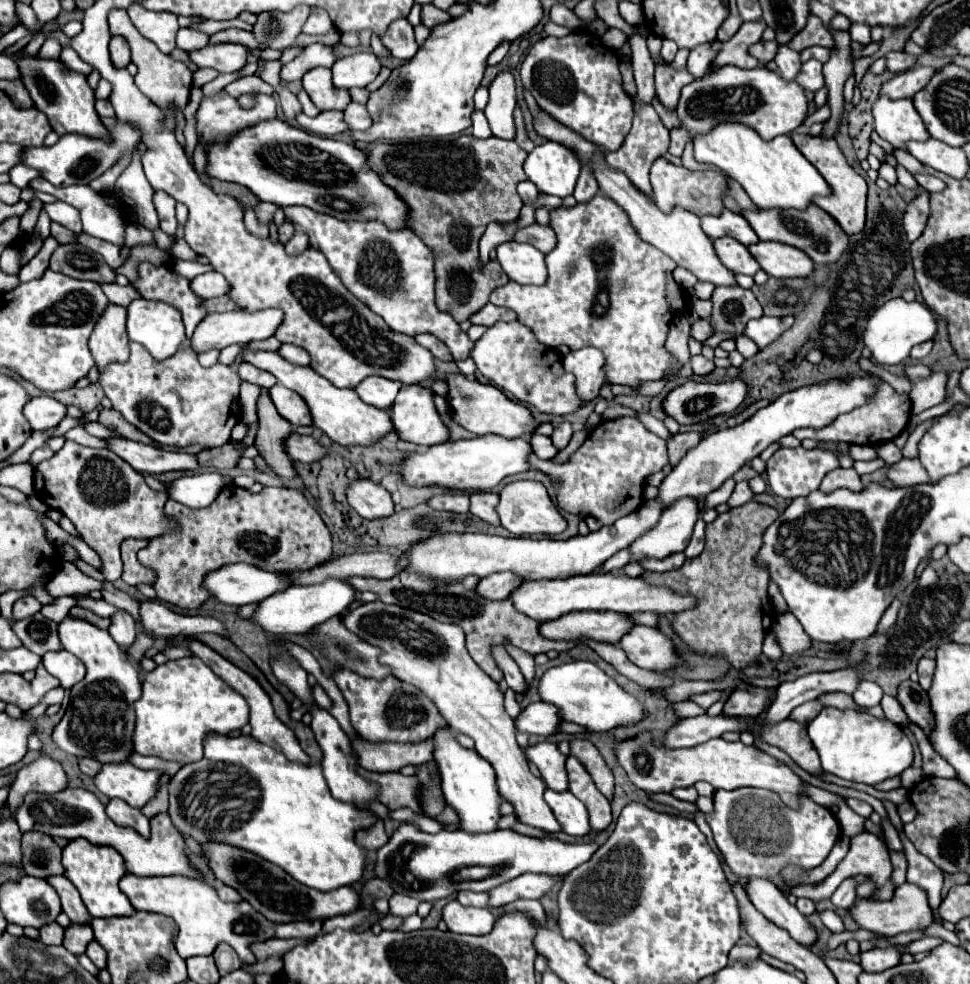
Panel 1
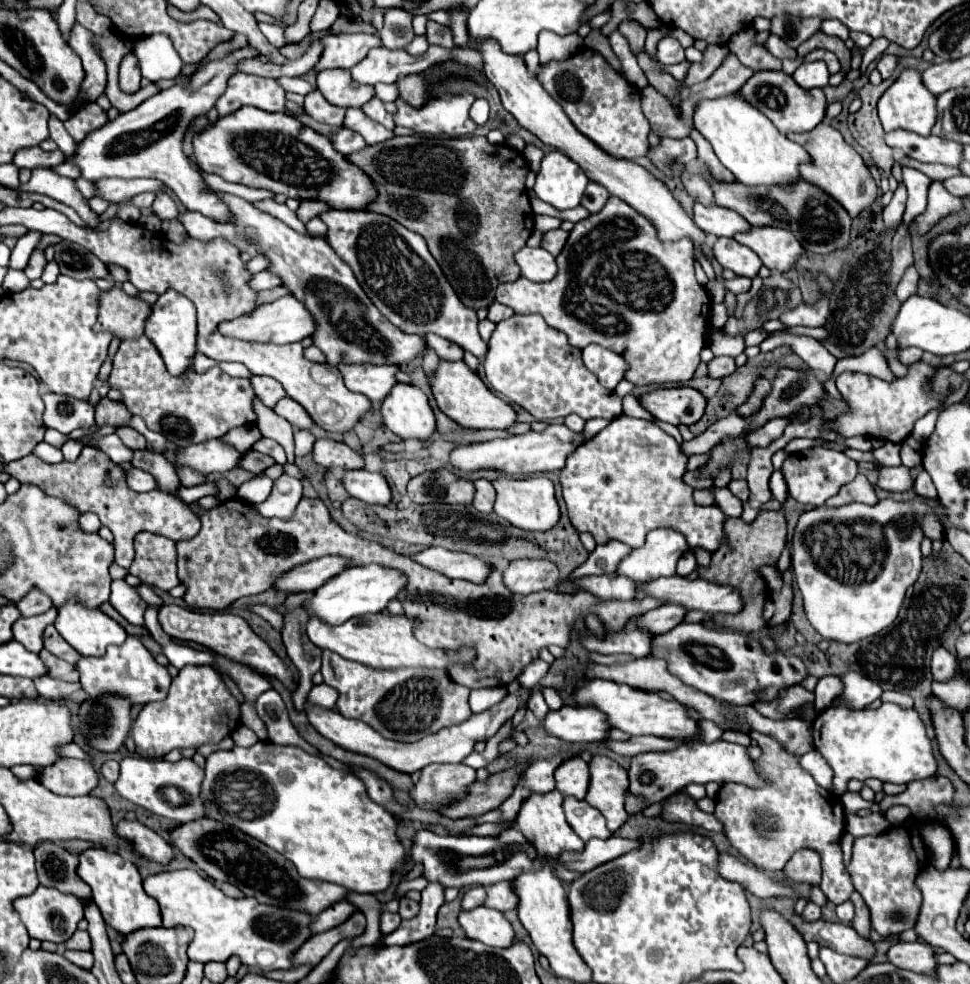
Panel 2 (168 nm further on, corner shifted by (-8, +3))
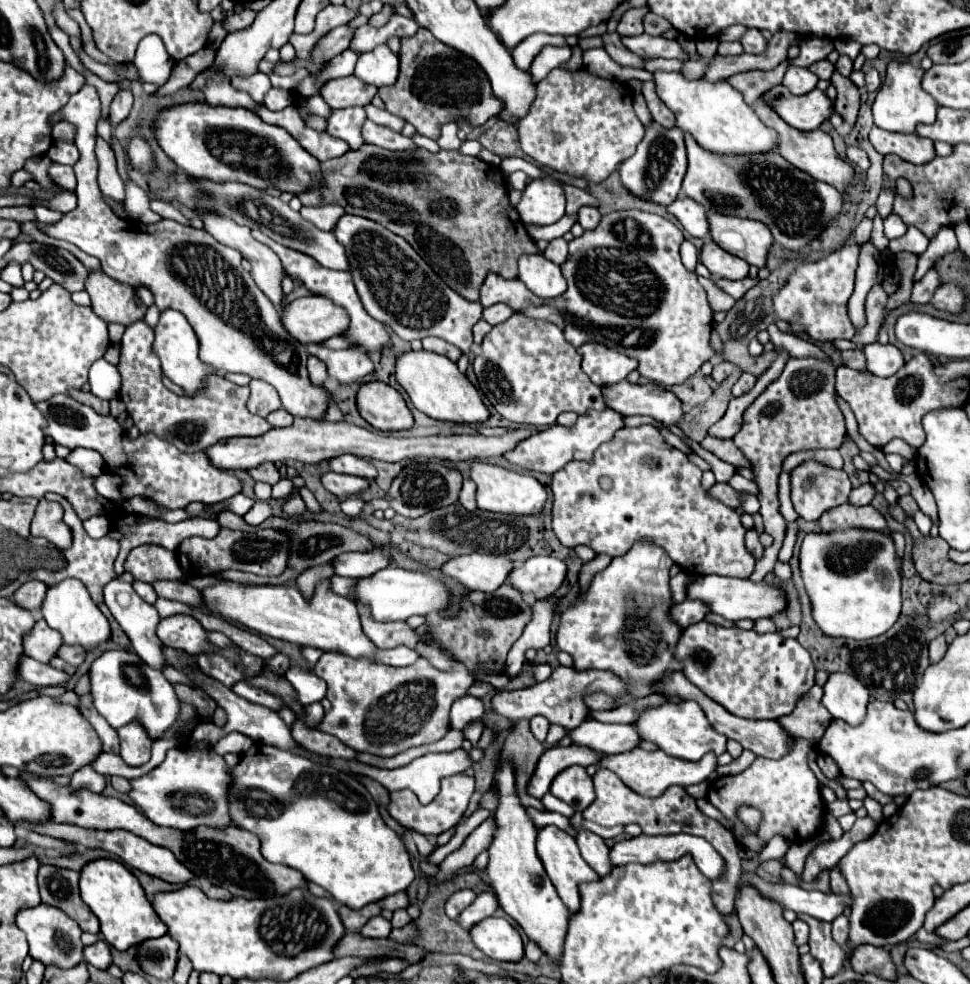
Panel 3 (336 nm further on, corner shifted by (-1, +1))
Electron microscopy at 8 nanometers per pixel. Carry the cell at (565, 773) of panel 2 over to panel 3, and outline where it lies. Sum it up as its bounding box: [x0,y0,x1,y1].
[550,767,594,811]

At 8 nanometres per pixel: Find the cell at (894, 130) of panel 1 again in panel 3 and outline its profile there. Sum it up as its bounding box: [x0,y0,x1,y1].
[872,61,938,133]

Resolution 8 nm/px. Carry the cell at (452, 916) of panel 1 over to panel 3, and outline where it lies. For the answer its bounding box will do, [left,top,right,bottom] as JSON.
[470,917,524,961]

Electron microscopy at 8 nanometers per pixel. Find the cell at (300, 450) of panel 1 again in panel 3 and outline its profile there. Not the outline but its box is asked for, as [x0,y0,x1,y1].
[328,455,376,479]

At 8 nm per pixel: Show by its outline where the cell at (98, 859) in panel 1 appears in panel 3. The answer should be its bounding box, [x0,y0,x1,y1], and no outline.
[80,859,166,951]

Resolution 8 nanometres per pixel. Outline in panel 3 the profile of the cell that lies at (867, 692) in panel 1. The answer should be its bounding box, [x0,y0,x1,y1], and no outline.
[822,673,870,725]

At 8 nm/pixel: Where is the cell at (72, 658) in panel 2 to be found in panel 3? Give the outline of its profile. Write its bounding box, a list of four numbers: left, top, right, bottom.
[58,645,86,667]

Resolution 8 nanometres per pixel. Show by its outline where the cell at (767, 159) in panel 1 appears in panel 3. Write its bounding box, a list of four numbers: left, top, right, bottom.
[654,73,778,155]

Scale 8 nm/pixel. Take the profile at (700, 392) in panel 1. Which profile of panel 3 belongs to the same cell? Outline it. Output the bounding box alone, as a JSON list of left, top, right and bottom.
[602,381,684,425]

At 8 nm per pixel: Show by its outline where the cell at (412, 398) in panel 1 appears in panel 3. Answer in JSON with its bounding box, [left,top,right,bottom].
[358,381,414,431]

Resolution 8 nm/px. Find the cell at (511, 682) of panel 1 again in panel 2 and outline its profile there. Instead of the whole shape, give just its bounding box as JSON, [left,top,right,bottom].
[527,691,549,721]

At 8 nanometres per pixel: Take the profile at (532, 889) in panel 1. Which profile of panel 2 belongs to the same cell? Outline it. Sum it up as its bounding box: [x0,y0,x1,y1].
[483,881,517,911]

